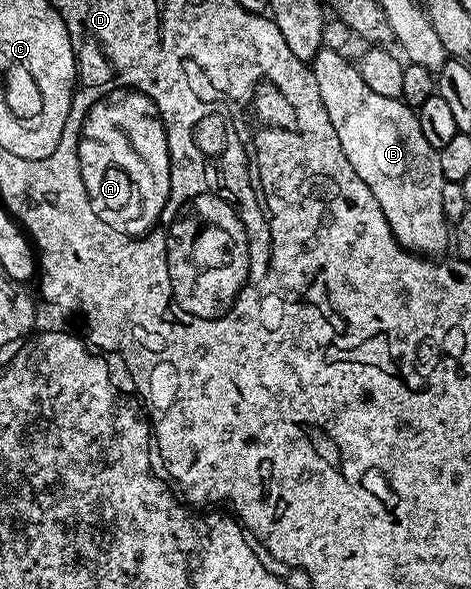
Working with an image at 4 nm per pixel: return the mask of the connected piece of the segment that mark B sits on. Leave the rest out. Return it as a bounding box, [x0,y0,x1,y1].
[312,48,452,254]

